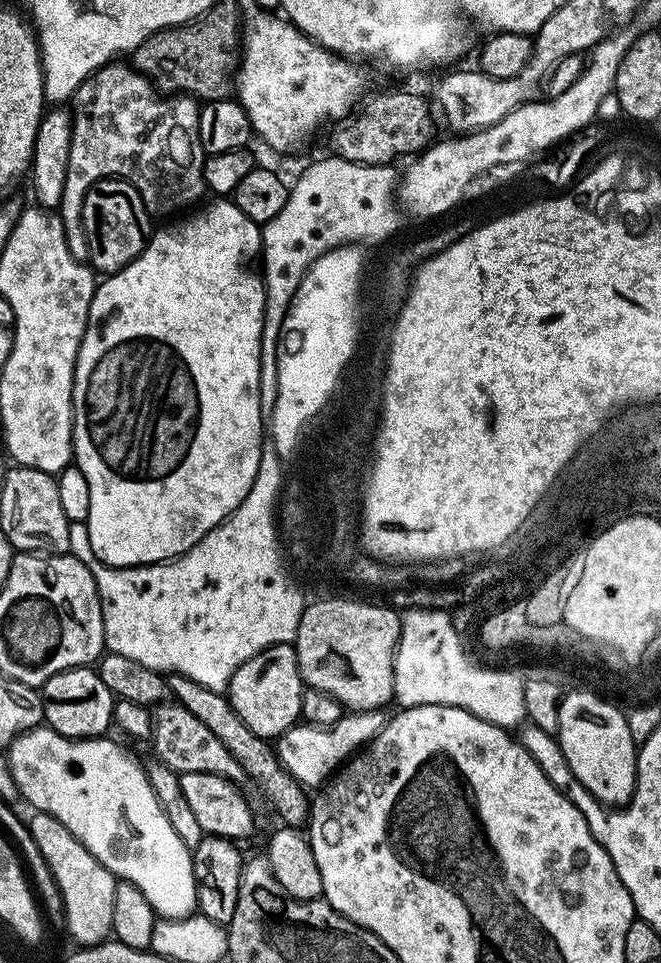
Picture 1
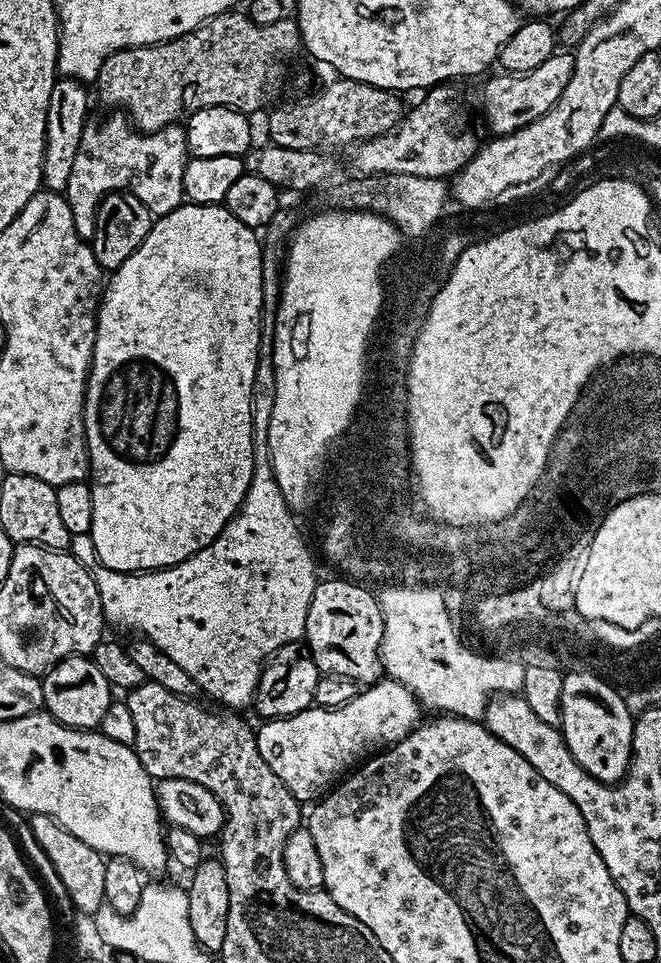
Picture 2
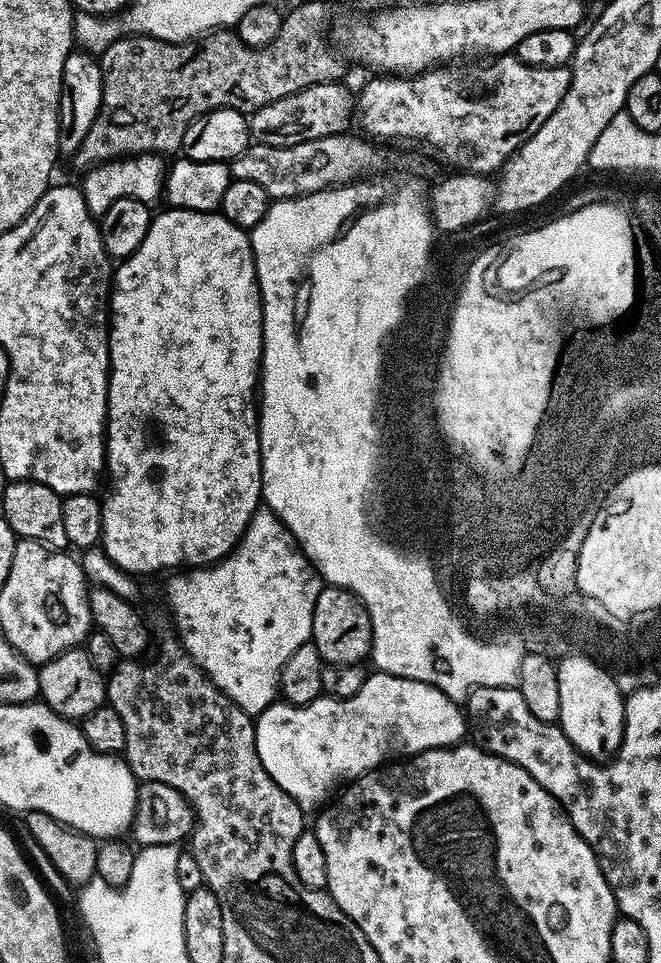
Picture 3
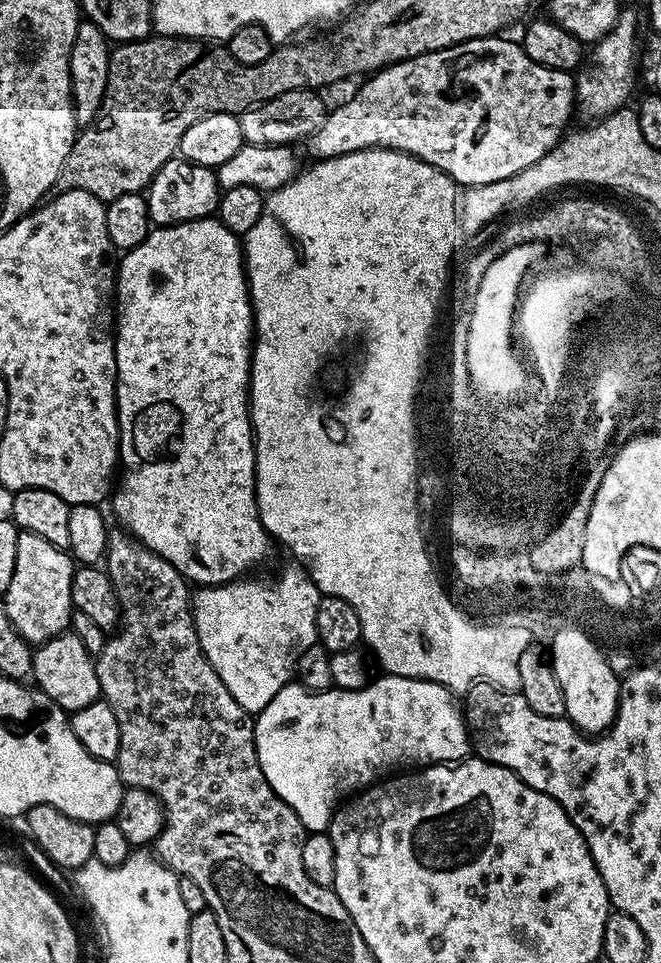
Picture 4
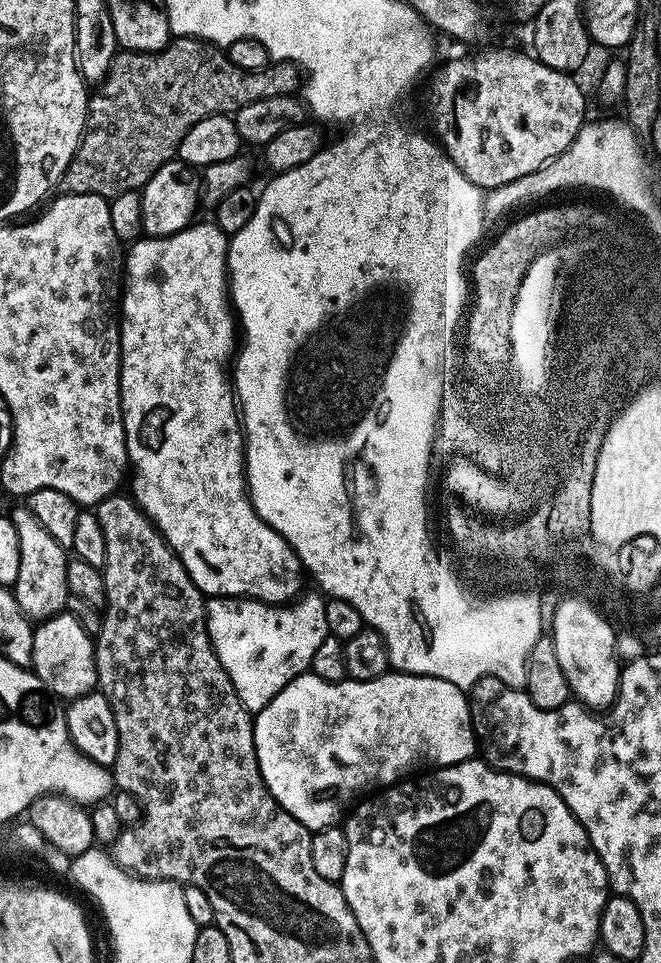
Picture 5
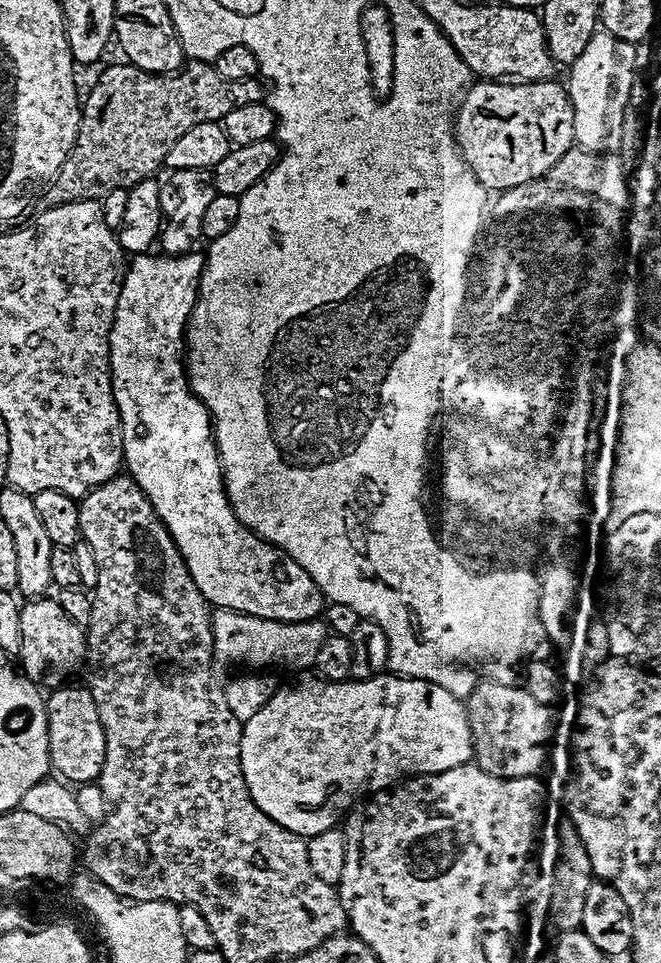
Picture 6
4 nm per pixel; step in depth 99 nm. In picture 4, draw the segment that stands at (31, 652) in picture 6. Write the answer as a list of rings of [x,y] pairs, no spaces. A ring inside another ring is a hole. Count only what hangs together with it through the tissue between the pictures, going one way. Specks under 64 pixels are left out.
[[[71,630],[47,640],[33,651],[31,679],[35,687],[41,688],[57,706],[69,714],[101,699],[95,659],[88,653],[86,646],[82,646],[82,638],[78,638]]]

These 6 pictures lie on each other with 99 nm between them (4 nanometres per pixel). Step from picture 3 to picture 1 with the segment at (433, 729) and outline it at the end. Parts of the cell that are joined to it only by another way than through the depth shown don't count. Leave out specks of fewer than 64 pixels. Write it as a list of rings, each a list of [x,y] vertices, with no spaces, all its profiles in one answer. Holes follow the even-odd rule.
[[[380,710],[348,712],[329,728],[320,728],[316,724],[297,723],[275,741],[276,757],[288,773],[299,784],[304,785],[305,789],[319,789],[349,757],[359,752],[383,730],[386,723],[384,714]]]

